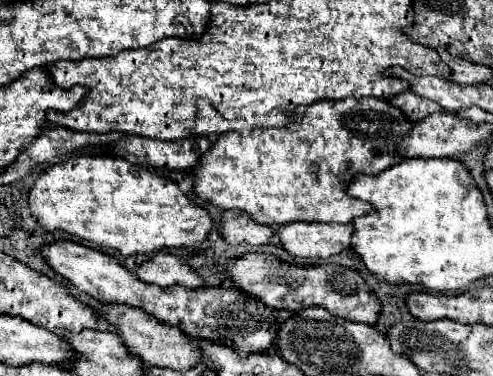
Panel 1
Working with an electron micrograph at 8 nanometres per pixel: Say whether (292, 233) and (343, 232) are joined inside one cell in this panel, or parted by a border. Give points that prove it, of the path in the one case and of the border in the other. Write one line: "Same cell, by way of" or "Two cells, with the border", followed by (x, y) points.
Same cell, by way of (293, 228)

